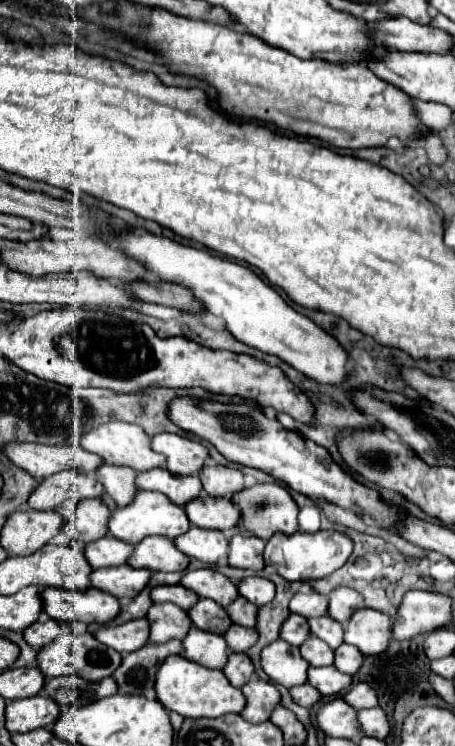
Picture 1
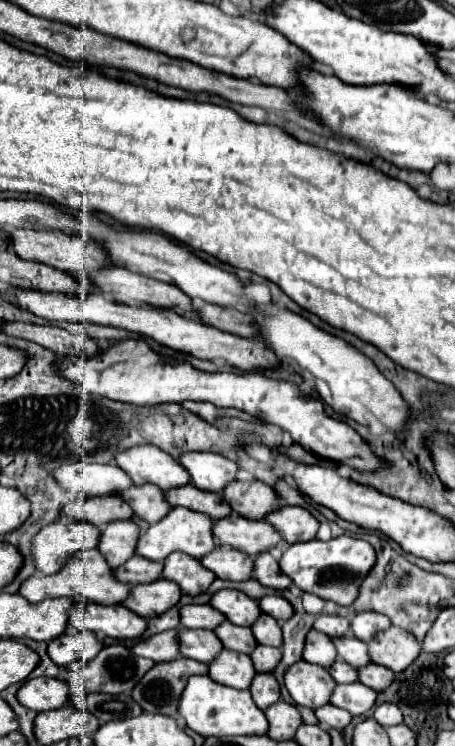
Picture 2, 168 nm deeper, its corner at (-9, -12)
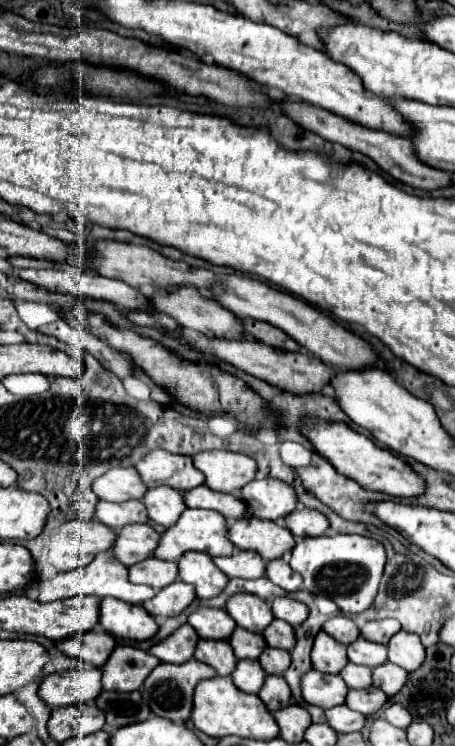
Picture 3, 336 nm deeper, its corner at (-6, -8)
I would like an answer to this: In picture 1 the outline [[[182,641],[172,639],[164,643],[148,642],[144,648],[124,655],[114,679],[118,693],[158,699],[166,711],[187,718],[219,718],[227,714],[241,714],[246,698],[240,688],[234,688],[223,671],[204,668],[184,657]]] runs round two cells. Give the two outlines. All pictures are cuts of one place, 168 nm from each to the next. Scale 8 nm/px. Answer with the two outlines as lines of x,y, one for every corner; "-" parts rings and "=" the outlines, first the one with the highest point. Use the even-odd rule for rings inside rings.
172,639
164,643
148,642
144,648
124,655
121,666
117,668
114,679
118,693
146,696
156,699
156,674
161,664
171,655
184,655
182,641
=
171,655
157,671
156,699
166,711
176,712
187,718
219,718
227,714
241,714
246,698
240,688
234,688
223,671
204,668
191,662
184,655

